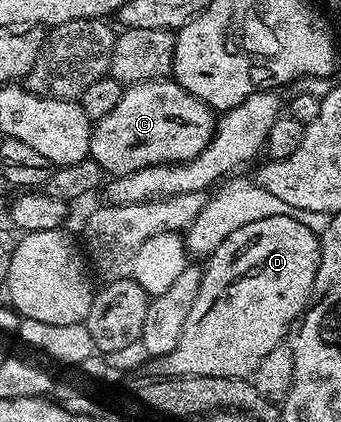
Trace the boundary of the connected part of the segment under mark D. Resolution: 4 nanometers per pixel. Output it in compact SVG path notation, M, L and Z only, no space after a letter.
M288 214L249 222L249 226L233 230L233 234L229 234L229 238L225 238L225 242L211 253L203 268L197 302L193 302L193 310L189 310L189 318L185 318L181 342L168 356L162 357L164 377L251 378L257 366L261 366L265 354L288 339L293 325L302 317L312 299L321 243L317 232L294 218L299 219Z

